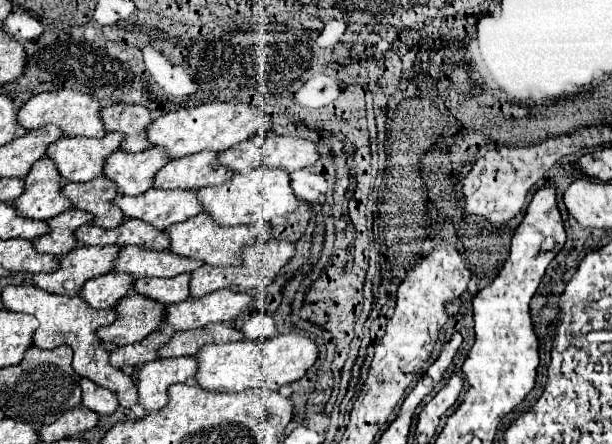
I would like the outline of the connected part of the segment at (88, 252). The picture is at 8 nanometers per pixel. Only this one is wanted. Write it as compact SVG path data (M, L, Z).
M107 245L107 247L75 247L67 255L61 257L59 269L53 273L35 273L33 285L57 293L75 297L85 281L99 277L107 273L117 257L119 247Z

